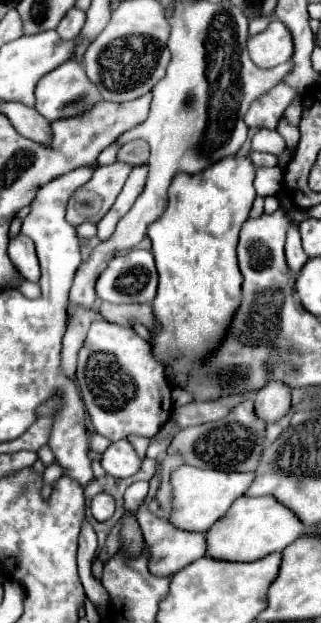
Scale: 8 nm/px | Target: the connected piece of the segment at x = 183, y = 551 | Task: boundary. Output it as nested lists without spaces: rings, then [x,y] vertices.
[[[156,471],[149,482],[149,491],[144,501],[144,505],[136,511],[136,519],[138,519],[138,525],[144,533],[144,541],[146,545],[150,547],[150,571],[154,575],[160,575],[160,577],[166,577],[166,575],[174,575],[176,571],[180,571],[182,567],[190,565],[192,561],[196,561],[198,557],[204,557],[206,555],[206,533],[192,533],[192,531],[184,531],[184,529],[178,529],[174,527],[172,523],[168,521],[162,521],[158,519],[156,515],[152,515],[148,509],[146,509],[146,503],[151,501],[160,484],[160,477]]]

